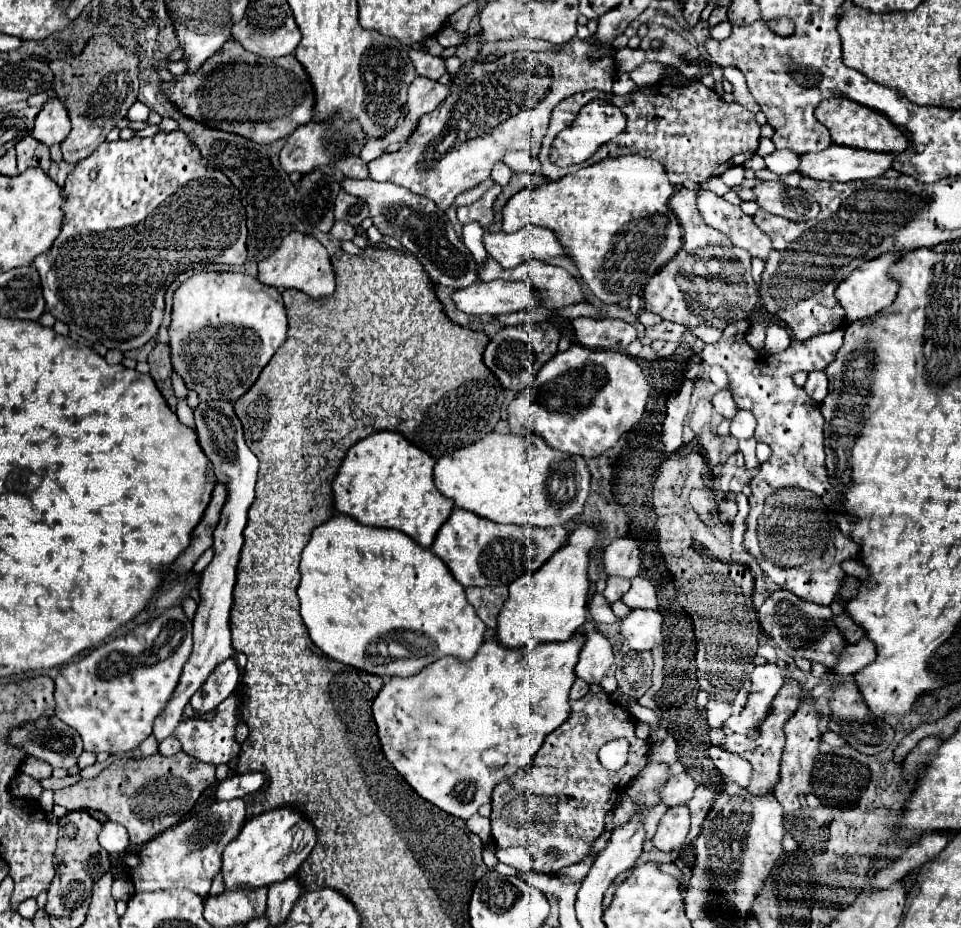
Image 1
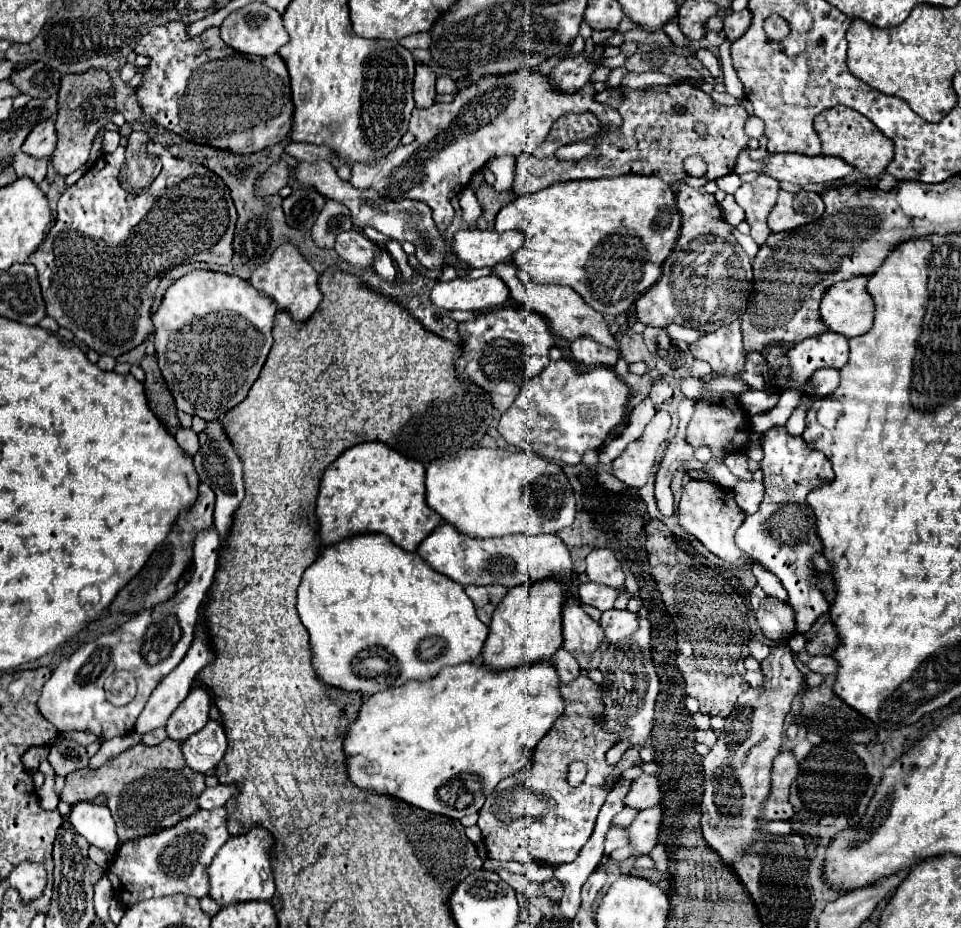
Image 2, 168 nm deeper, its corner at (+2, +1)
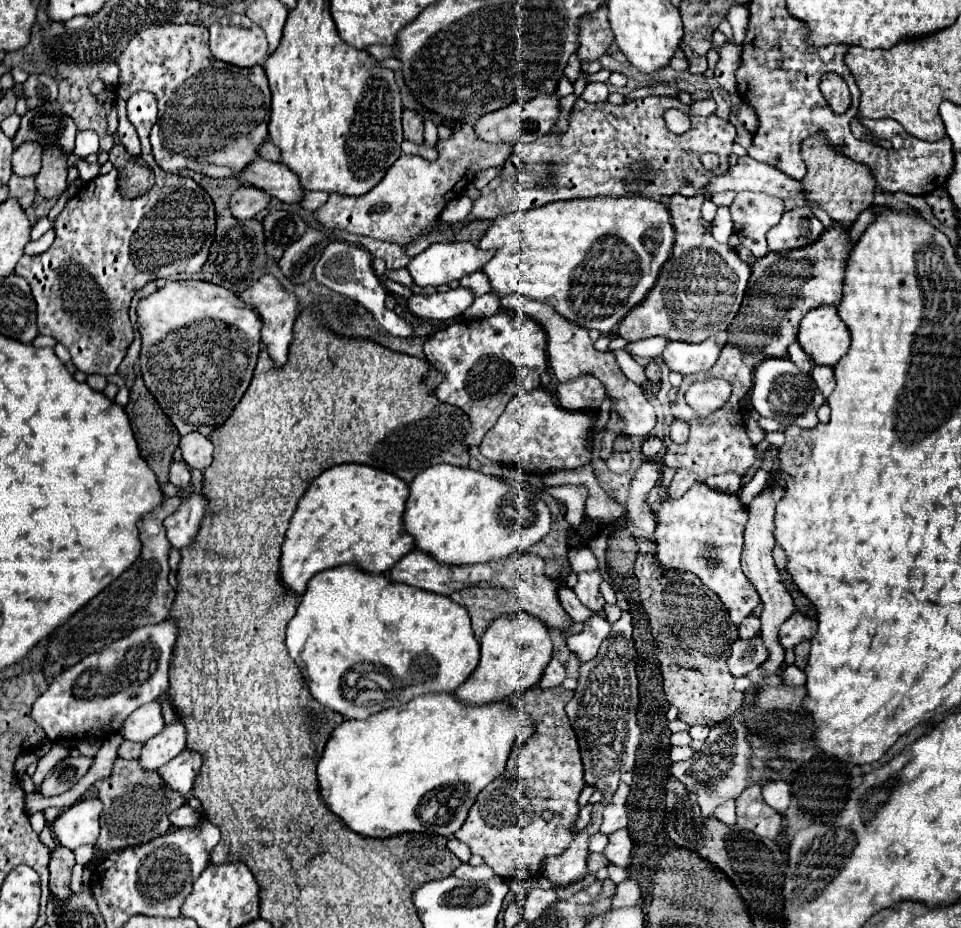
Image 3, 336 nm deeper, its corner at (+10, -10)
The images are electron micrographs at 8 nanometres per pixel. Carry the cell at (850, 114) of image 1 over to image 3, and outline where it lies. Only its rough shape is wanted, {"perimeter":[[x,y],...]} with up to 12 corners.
{"perimeter":[[804,140],[804,198],[850,228],[872,208],[868,168]]}

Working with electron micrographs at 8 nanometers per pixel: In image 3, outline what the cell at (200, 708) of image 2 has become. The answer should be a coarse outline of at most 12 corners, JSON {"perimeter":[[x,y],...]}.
{"perimeter":[[180,722],[166,726],[140,752],[144,770],[158,770],[186,748]]}

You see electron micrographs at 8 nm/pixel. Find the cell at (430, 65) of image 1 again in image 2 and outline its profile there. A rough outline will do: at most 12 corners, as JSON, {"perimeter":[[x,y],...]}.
{"perimeter":[[416,63],[414,101],[428,107],[436,97],[436,73]]}

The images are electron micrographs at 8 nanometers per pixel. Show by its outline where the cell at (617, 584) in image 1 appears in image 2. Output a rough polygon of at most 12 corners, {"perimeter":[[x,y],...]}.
{"perimeter":[[584,583],[578,597],[586,605],[600,611],[612,609],[618,589]]}

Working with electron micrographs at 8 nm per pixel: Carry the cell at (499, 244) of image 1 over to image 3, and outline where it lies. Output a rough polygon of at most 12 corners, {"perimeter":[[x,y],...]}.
{"perimeter":[[434,242],[406,270],[418,286],[478,272],[492,250]]}

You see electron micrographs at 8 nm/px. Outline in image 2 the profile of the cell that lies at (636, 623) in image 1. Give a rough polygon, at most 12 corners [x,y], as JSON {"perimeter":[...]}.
{"perimeter":[[624,609],[602,613],[602,629],[612,643],[638,629],[638,615]]}

